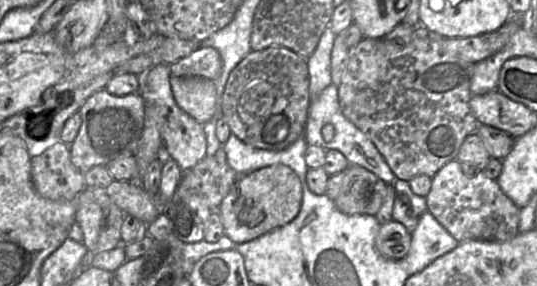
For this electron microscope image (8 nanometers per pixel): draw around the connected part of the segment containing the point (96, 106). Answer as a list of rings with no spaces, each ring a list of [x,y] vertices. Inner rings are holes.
[[[100,89],[93,93],[78,110],[82,122],[78,134],[69,145],[70,159],[73,165],[84,174],[94,166],[106,167],[115,159],[134,155],[143,132],[145,106],[146,103],[138,92],[117,96],[109,93],[106,89]]]

